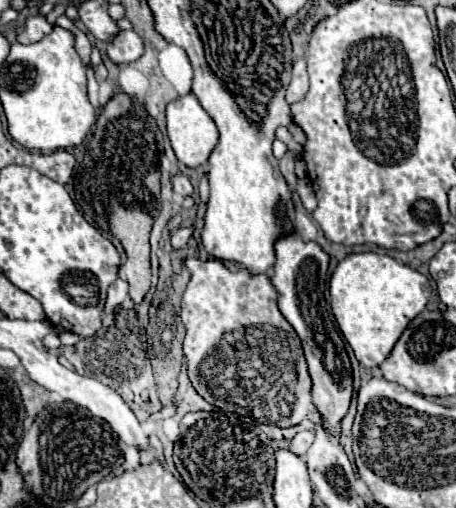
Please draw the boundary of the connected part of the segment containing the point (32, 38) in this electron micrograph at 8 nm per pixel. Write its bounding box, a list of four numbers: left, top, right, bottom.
[16,16,56,44]

